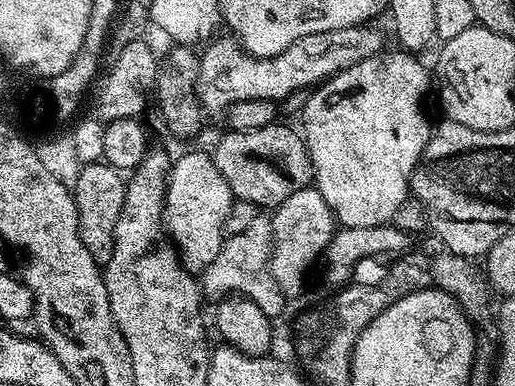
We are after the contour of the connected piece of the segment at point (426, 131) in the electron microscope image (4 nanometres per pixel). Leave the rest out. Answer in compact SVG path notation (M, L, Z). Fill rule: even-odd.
M382 51L376 53L374 57L363 59L355 63L350 69L344 69L343 72L335 74L321 82L310 92L307 99L307 105L303 107L299 114L300 132L305 139L305 146L309 152L309 158L313 164L312 180L315 182L315 188L321 192L323 199L327 199L327 207L331 207L334 218L344 227L375 227L392 222L393 216L399 211L399 207L405 202L405 198L410 196L409 180L413 174L413 169L421 157L421 152L427 147L431 136L431 124L427 118L421 114L421 100L425 97L425 88L431 85L431 73L425 70L425 65L420 61L420 56L414 55L409 51L396 51L389 53Z

